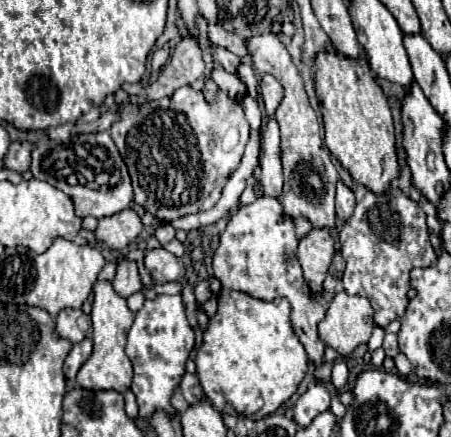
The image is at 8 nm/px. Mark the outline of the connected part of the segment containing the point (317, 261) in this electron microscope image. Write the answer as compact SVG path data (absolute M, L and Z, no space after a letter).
M313 229L299 243L299 261L303 267L303 277L311 287L311 293L321 299L323 281L327 277L331 259L335 253L335 241L327 229Z

